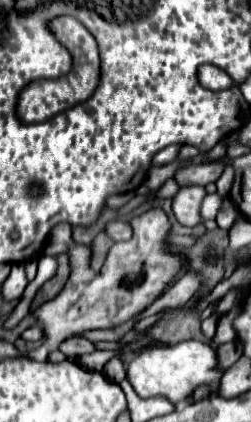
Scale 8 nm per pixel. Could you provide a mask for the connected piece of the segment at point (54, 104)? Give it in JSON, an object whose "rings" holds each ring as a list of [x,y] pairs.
{"rings":[[[73,16],[53,18],[51,32],[71,52],[73,68],[69,74],[65,74],[61,78],[35,80],[27,88],[23,88],[23,92],[17,98],[17,116],[25,124],[33,124],[33,122],[39,124],[39,122],[75,106],[75,104],[79,104],[79,102],[85,102],[95,92],[95,88],[99,84],[99,50],[97,50],[97,42],[91,36],[91,32]]]}

